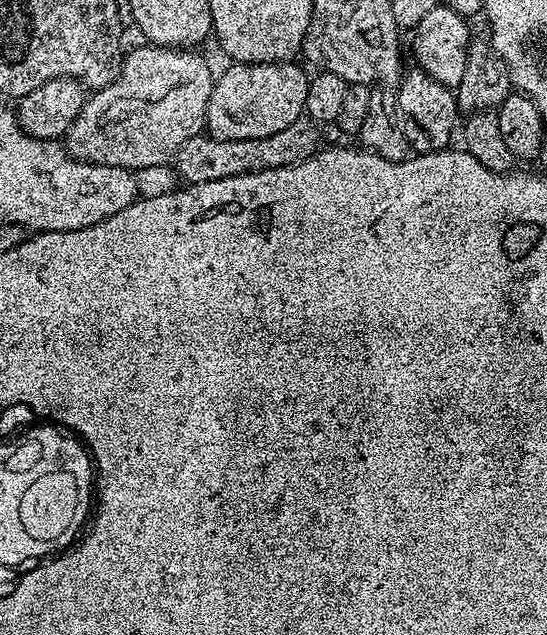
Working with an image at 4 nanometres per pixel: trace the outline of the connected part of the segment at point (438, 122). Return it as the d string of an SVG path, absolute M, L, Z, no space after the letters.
M416 67L410 69L410 73L408 70L402 76L395 89L397 115L401 118L401 130L410 150L418 154L438 153L441 149L450 148L449 140L455 137L455 130L459 125L456 92L448 85L435 83L435 79L431 79L431 75L427 75L422 69Z

